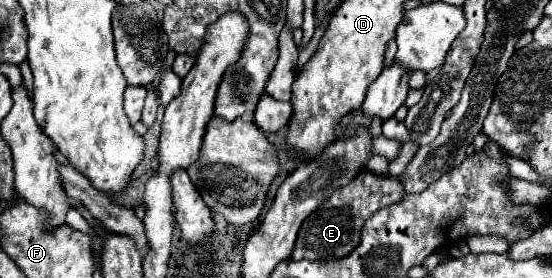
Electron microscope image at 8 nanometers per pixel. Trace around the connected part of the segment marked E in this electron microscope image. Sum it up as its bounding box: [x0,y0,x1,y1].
[292,170,406,262]

